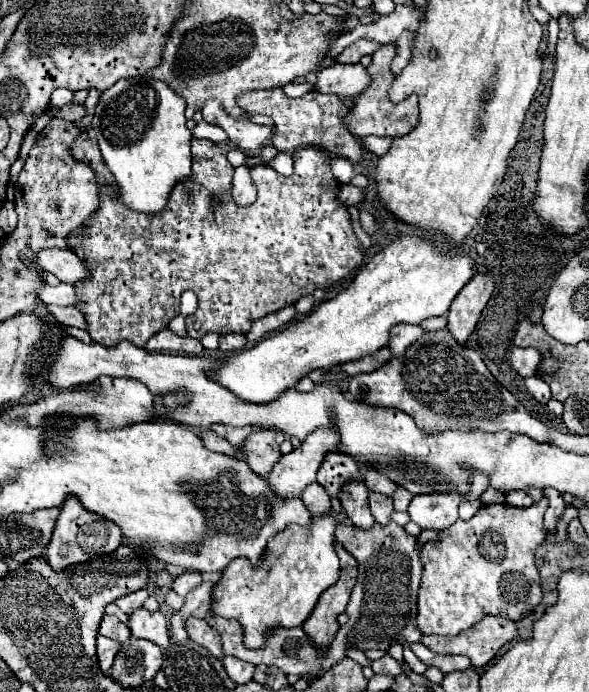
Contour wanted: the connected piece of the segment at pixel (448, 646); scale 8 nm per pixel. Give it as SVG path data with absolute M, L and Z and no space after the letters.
M485 615L471 629L461 631L457 637L423 637L423 645L441 655L467 655L473 667L485 667L497 651L517 637L517 627L505 617Z

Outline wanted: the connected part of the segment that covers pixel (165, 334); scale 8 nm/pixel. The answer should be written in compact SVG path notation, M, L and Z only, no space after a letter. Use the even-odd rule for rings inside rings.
M163 329L163 331L155 333L147 341L145 349L149 353L157 353L157 351L163 351L163 353L187 353L187 355L201 355L203 353L203 345L201 345L199 339L179 337L169 329Z

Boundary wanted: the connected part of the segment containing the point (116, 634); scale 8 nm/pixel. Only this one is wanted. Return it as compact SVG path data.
M105 615L103 617L101 627L99 627L99 635L109 637L109 639L115 639L119 643L127 643L127 639L131 637L129 627L125 623L121 623L115 615Z

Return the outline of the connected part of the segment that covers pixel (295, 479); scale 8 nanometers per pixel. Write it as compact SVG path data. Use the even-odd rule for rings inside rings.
M319 427L309 433L297 449L277 461L277 465L267 477L267 483L273 487L273 491L281 493L281 497L297 497L309 483L315 481L325 455L337 449L337 429Z

